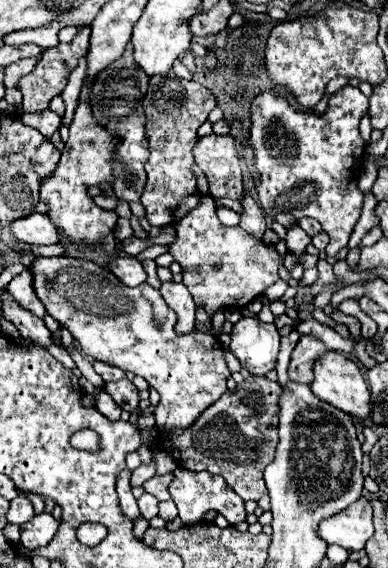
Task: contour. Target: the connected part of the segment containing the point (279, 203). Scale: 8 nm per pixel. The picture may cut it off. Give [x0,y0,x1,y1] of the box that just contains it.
[250,85,368,257]

